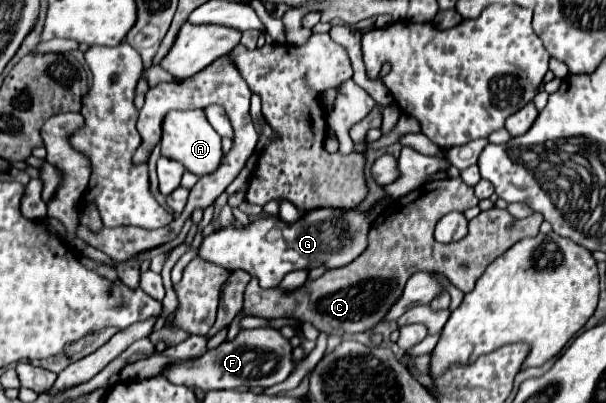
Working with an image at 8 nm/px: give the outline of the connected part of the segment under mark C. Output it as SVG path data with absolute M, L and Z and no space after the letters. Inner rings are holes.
M461 177L447 181L431 181L411 191L409 195L395 199L373 223L369 231L369 247L361 257L341 269L325 271L319 279L307 281L303 291L283 293L281 289L261 289L255 279L249 281L245 289L245 315L255 315L263 319L293 317L301 323L311 321L319 331L327 335L343 333L365 333L377 327L387 309L403 295L407 279L415 271L441 271L447 279L469 293L475 281L483 275L487 265L503 255L509 247L525 237L535 237L543 215L533 213L525 219L515 219L509 211L490 209L469 221L467 237L457 243L437 243L433 237L435 223L449 211L475 207L477 199L471 187L467 187Z

